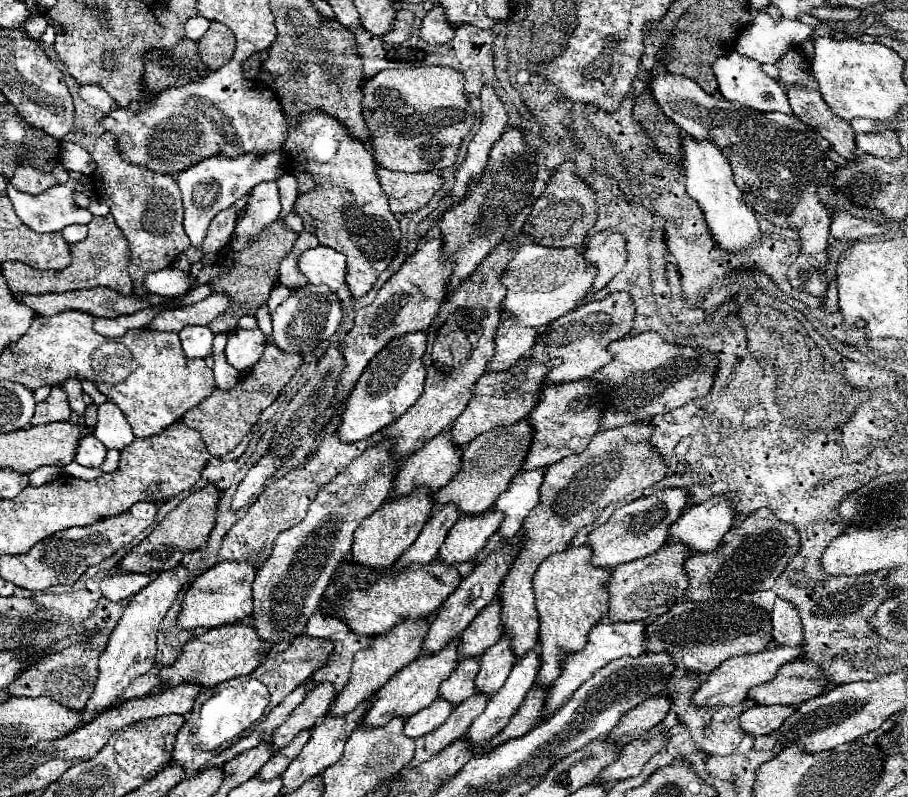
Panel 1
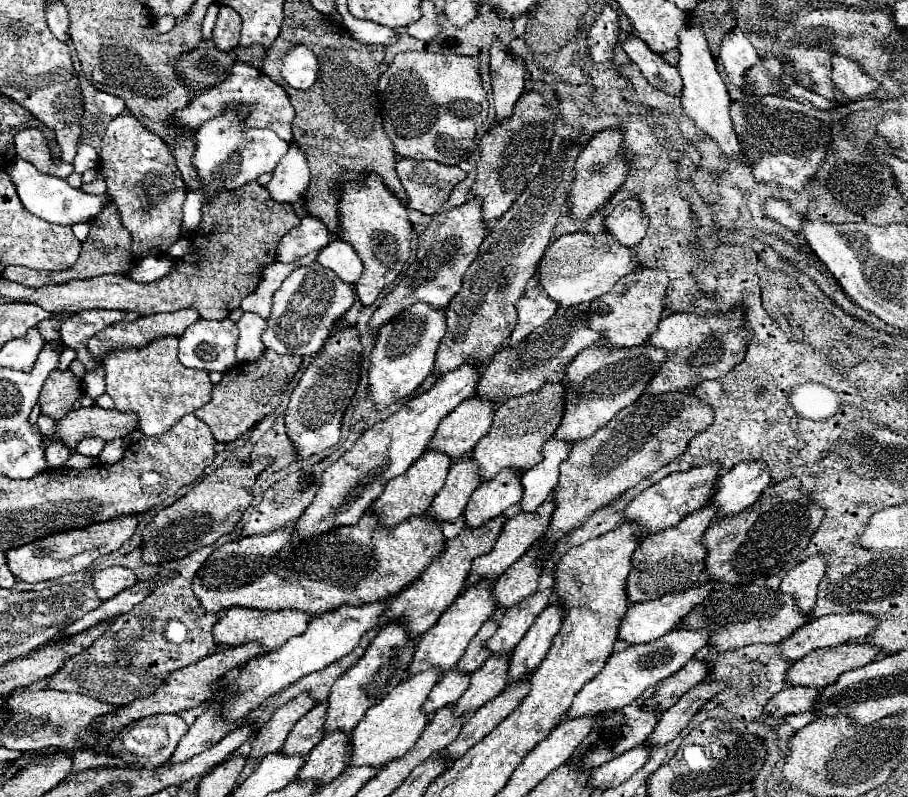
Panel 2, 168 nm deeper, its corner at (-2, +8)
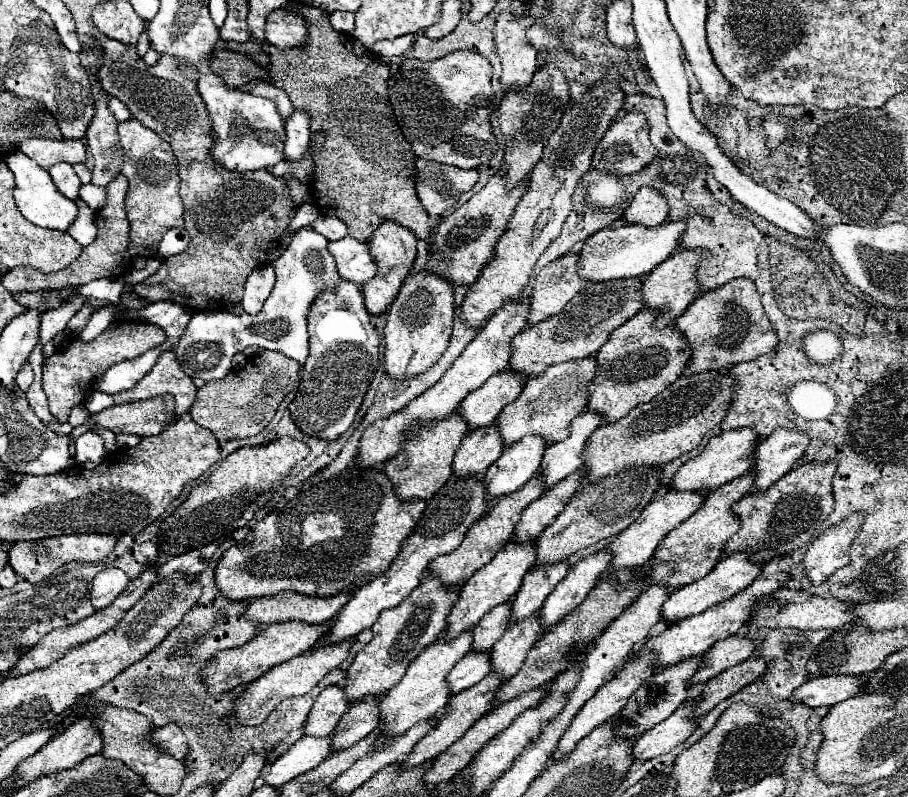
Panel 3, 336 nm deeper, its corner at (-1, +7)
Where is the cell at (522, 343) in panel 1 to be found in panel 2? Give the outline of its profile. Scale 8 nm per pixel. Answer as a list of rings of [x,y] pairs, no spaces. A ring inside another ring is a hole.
[[[540,283],[528,285],[524,295],[516,303],[518,325],[512,331],[510,347],[516,347],[536,327],[544,325],[556,313],[556,309],[558,309],[558,303],[554,303],[554,299],[548,299],[548,295],[540,291]]]

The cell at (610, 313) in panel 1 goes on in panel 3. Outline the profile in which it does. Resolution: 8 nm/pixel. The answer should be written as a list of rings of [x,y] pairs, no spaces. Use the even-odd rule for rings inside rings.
[[[679,250],[673,256],[669,256],[665,262],[657,264],[643,280],[641,280],[641,298],[643,298],[643,306],[645,308],[653,308],[657,310],[657,320],[653,322],[655,328],[665,328],[675,324],[675,318],[681,316],[681,312],[697,298],[699,288],[695,282],[695,266],[699,262],[701,252],[687,252],[687,250]]]

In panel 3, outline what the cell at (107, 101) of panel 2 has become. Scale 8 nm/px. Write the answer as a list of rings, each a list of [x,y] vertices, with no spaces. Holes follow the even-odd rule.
[[[109,98],[109,110],[111,110],[111,114],[117,118],[117,122],[125,122],[125,120],[131,120],[131,112],[127,110],[127,106],[121,102],[121,100],[117,100],[117,98]]]

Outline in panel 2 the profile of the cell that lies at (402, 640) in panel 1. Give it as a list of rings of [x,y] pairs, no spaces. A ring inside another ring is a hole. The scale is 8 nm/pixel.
[[[500,515],[500,517],[484,523],[484,527],[476,527],[476,529],[464,527],[464,531],[458,537],[446,541],[446,545],[444,545],[446,551],[442,551],[438,555],[438,559],[434,559],[432,565],[428,565],[428,569],[424,573],[420,573],[420,577],[412,585],[408,585],[400,595],[396,595],[392,599],[392,603],[390,603],[388,611],[384,613],[384,617],[386,619],[400,619],[400,617],[410,619],[408,621],[408,631],[414,637],[420,637],[422,633],[426,633],[438,621],[438,617],[456,601],[456,597],[464,589],[464,583],[466,583],[466,579],[472,571],[472,561],[476,557],[486,555],[488,551],[492,551],[504,523],[506,523],[506,517]]]

